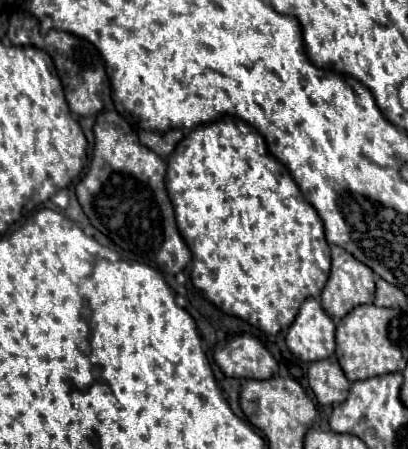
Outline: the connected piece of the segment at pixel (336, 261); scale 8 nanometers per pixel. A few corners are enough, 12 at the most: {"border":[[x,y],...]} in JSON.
{"border":[[331,246],[331,274],[321,306],[343,318],[375,300],[375,274]]}

